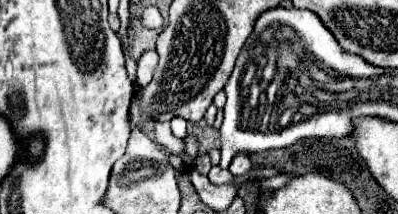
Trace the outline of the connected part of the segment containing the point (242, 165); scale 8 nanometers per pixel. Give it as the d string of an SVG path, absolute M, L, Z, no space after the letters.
M236 153L234 159L232 159L232 163L230 163L230 167L228 167L228 171L230 171L234 177L246 175L250 169L252 169L252 161L250 161L250 157L244 155L244 153Z

